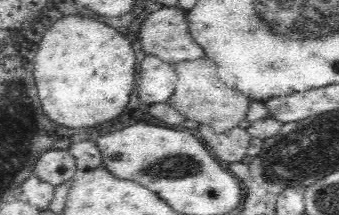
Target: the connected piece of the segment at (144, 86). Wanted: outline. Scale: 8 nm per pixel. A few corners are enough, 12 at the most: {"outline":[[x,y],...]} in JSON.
{"outline":[[146,54],[137,79],[143,103],[168,103],[173,65]]}

